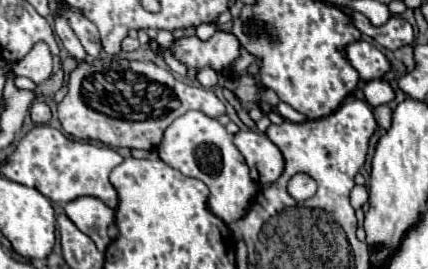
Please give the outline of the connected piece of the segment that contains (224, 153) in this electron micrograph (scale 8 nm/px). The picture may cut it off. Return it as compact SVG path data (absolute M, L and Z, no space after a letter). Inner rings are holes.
M189 110L181 118L177 118L167 130L165 138L157 148L159 158L167 162L171 168L177 168L181 174L203 180L209 186L209 208L223 222L231 224L245 216L251 202L257 194L257 184L251 180L247 172L245 158L237 152L233 138L227 134L225 126L219 120L205 116L203 112Z

